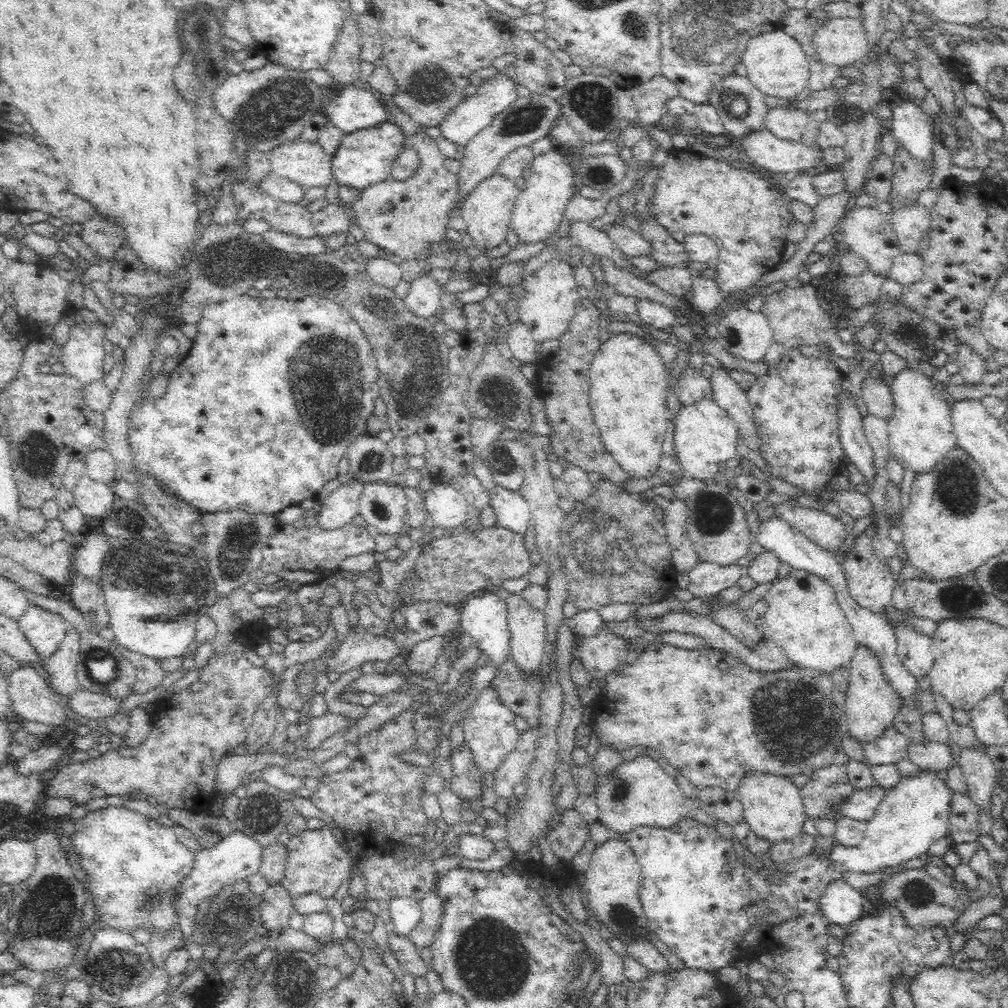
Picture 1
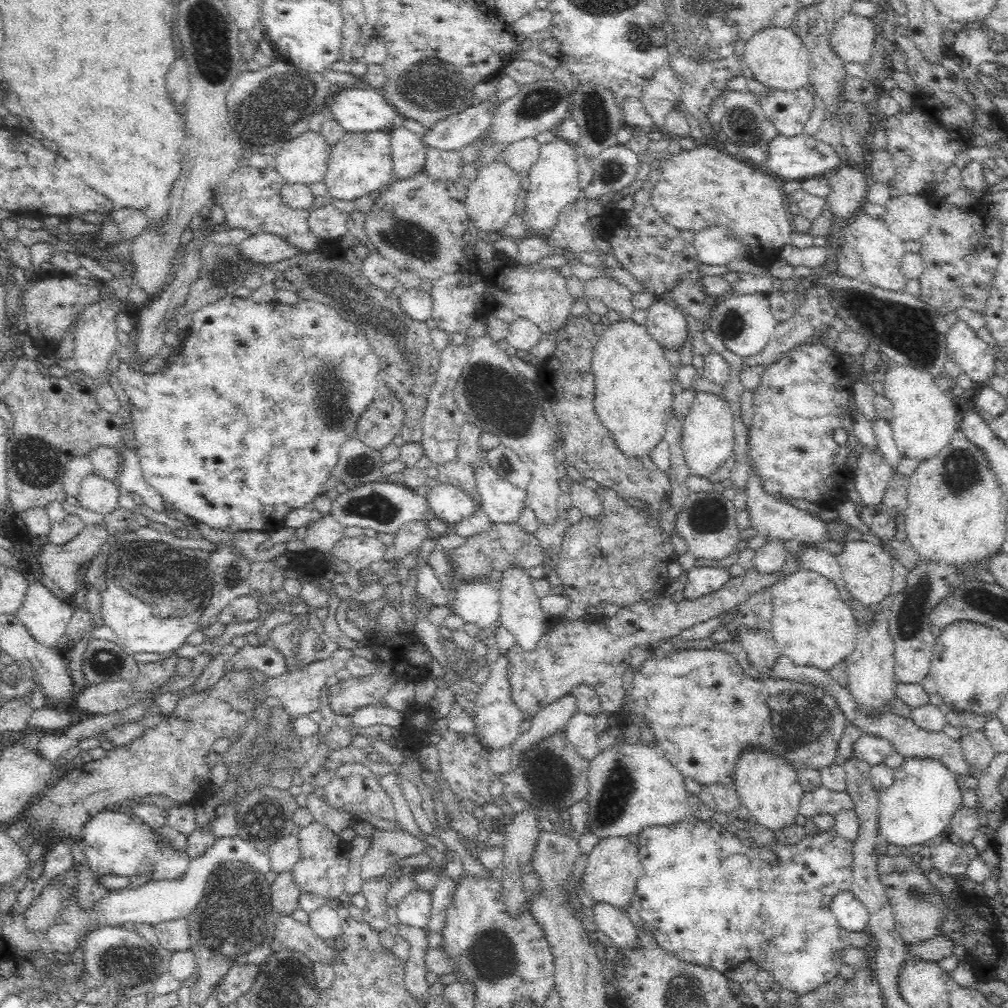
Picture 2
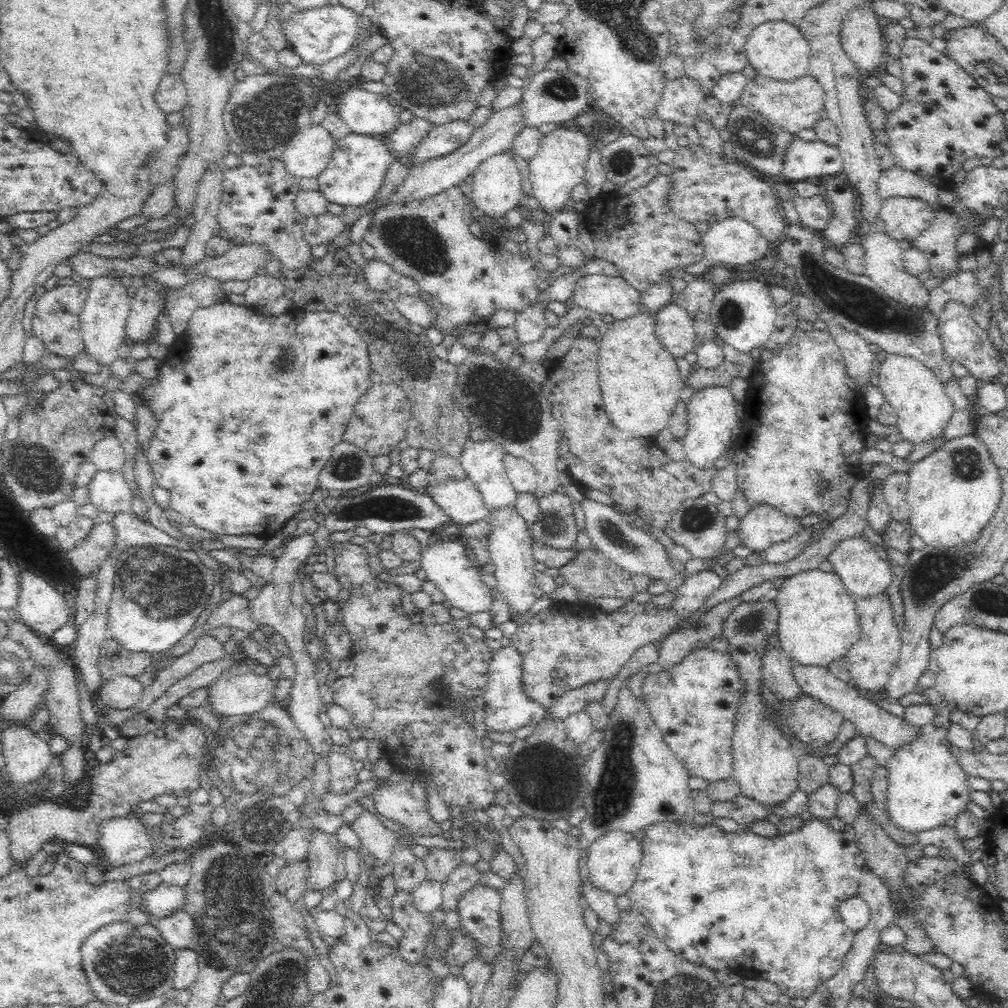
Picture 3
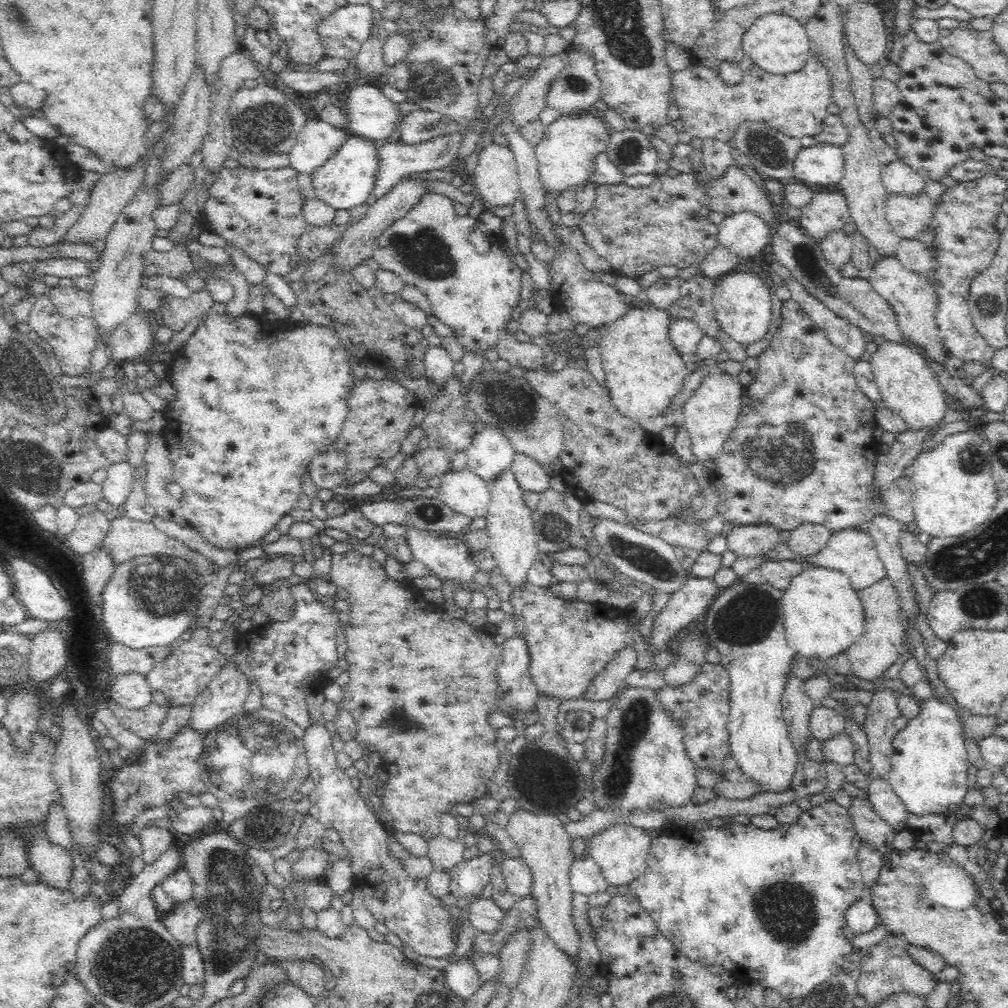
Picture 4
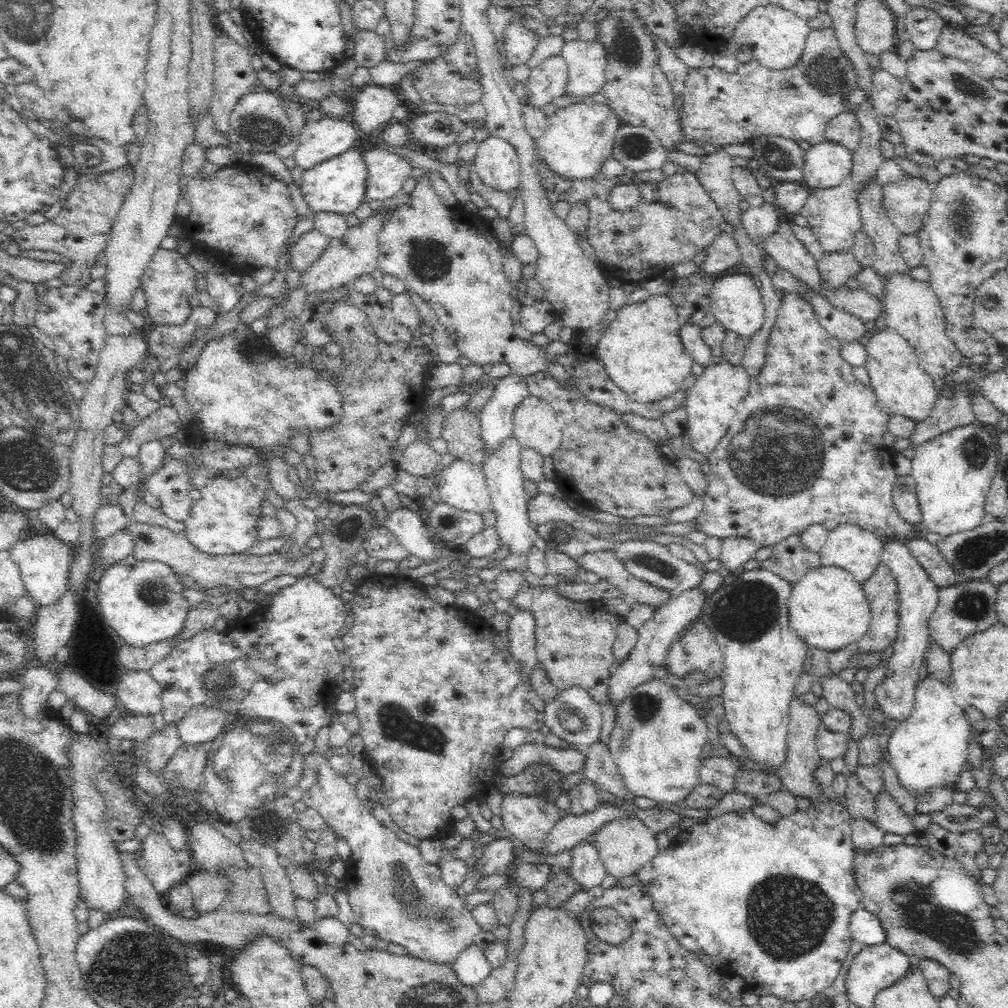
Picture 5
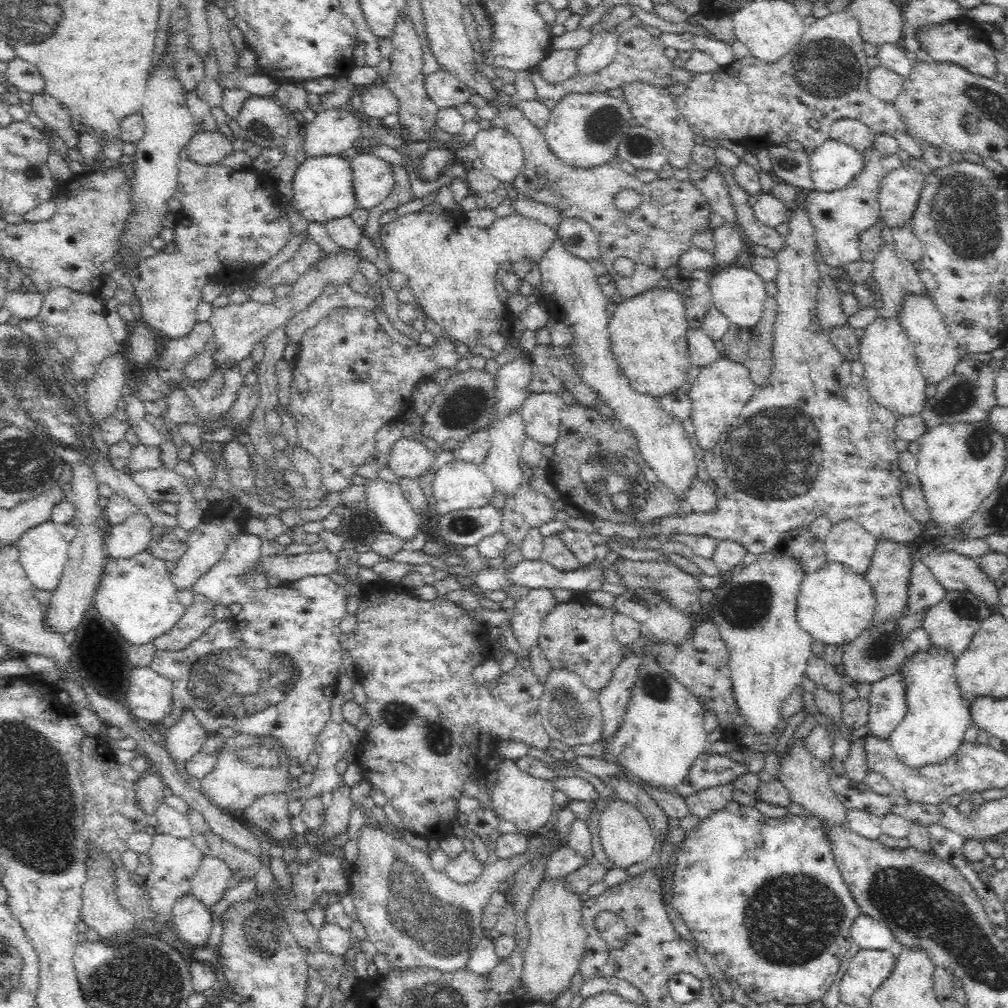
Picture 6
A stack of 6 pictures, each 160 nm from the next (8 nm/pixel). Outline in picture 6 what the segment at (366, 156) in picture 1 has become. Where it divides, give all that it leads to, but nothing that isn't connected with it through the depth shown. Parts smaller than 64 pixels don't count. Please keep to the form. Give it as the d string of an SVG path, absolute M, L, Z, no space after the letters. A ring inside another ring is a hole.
M340 155L307 158L294 175L292 204L310 223L350 217L358 207L353 180L350 162Z

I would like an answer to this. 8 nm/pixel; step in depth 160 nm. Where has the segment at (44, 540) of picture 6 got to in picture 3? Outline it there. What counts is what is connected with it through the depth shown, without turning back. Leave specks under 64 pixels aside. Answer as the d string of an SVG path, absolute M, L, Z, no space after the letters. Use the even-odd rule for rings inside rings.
M21 571L18 575L21 591L16 609L22 623L37 634L50 637L71 623L72 610L56 589L32 572Z

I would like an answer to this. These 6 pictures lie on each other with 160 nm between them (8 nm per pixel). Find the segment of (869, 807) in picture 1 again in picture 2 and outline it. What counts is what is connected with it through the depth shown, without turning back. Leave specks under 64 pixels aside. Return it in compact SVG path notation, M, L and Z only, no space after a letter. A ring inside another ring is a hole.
M822 785L802 795L800 814L808 818L828 814L834 816L842 811L854 811L855 806L852 797L844 792L834 792Z

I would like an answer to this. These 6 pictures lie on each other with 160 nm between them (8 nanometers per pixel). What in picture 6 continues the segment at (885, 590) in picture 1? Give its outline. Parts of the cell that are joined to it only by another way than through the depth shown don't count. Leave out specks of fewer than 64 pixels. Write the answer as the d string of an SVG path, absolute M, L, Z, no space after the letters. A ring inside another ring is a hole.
M841 520L833 525L823 542L826 562L846 565L864 576L871 565L878 541L856 520Z

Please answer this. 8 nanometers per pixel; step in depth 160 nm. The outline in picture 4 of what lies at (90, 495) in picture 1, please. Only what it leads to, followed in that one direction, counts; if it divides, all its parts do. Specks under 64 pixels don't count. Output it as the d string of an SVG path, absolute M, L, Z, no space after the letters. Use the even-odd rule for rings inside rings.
M126 462L114 464L106 470L107 476L101 485L103 498L117 509L118 506L123 506L131 493L135 482L135 471Z

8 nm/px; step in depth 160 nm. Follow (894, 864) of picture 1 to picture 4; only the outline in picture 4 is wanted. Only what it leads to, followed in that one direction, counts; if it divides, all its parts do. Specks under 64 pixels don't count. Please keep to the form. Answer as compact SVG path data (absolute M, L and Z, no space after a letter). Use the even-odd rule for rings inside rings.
M931 696L920 705L920 712L917 717L909 720L906 727L896 733L893 740L893 753L891 756L890 772L887 774L887 781L892 789L906 807L910 815L945 815L945 812L954 810L964 803L964 796L968 792L968 777L966 771L970 762L962 736L963 723L956 715L945 699Z

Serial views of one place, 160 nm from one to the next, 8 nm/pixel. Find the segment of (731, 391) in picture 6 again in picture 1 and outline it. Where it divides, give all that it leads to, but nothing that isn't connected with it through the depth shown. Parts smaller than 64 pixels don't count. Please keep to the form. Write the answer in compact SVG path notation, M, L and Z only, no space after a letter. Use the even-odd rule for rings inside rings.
M700 400L697 404L682 405L674 420L674 454L684 476L711 482L728 460L737 457L737 425L713 400Z

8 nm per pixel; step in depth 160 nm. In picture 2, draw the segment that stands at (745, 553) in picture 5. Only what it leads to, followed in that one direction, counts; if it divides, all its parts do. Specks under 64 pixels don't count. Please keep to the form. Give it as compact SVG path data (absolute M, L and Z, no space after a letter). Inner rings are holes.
M750 463L749 478L745 484L745 493L747 494L747 510L749 512L751 525L756 528L758 535L768 539L768 541L788 541L796 544L806 544L808 546L814 543L830 540L827 524L812 513L794 507L789 503L783 503L765 493L763 484L758 477L758 472Z

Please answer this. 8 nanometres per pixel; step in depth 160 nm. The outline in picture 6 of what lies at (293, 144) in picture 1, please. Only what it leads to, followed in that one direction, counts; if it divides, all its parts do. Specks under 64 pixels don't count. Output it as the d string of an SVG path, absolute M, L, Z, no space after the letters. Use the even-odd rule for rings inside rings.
M350 107L318 112L310 123L304 123L302 148L306 158L339 155L360 138L359 118Z

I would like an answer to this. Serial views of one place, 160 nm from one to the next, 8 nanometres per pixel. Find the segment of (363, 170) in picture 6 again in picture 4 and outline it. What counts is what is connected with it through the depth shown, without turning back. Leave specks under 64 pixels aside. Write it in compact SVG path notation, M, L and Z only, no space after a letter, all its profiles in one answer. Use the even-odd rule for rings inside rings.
M450 132L450 134L440 134L432 140L409 145L406 143L380 143L378 146L379 167L375 180L373 194L376 199L382 198L390 188L394 188L397 182L404 179L404 176L414 174L415 172L430 172L431 170L440 170L446 168L454 159L459 156L460 146L463 140L463 132Z

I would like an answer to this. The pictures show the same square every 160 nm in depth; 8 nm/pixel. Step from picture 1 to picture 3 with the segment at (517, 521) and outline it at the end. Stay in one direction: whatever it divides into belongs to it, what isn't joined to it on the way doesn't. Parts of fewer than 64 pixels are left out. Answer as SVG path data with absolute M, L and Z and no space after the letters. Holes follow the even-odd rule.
M492 440L467 445L459 450L458 460L468 479L476 485L488 513L504 507L515 508L518 494L502 463L506 453L503 447Z

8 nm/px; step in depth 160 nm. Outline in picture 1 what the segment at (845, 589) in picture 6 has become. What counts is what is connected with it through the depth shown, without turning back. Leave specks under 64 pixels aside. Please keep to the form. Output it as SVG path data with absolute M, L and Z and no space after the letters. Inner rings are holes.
M792 569L785 577L773 582L763 600L766 601L765 636L784 651L786 658L791 663L798 667L812 668L824 673L831 673L836 668L845 670L859 644L829 581L807 570Z

